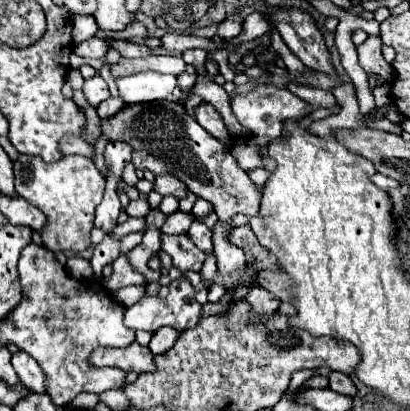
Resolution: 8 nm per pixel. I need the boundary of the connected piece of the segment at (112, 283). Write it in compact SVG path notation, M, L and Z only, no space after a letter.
M121 254L112 263L112 274L106 281L106 287L110 291L119 290L120 288L131 285L143 285L146 279L132 268L128 263L126 254Z

